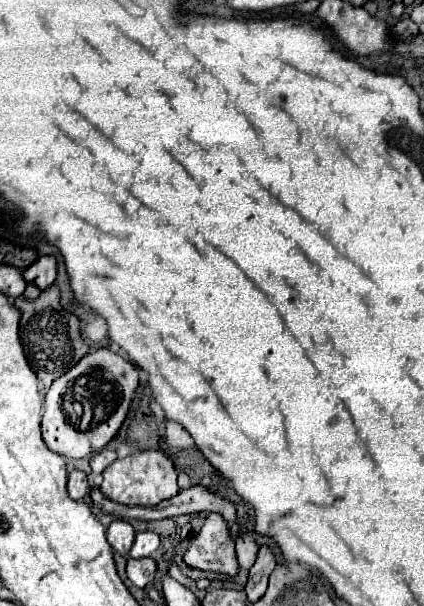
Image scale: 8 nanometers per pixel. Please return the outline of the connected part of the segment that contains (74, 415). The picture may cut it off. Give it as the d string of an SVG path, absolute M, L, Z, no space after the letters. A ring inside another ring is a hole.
M107 348L89 352L75 368L55 380L45 396L43 440L47 448L75 460L99 452L123 424L137 384L139 370L131 362Z

